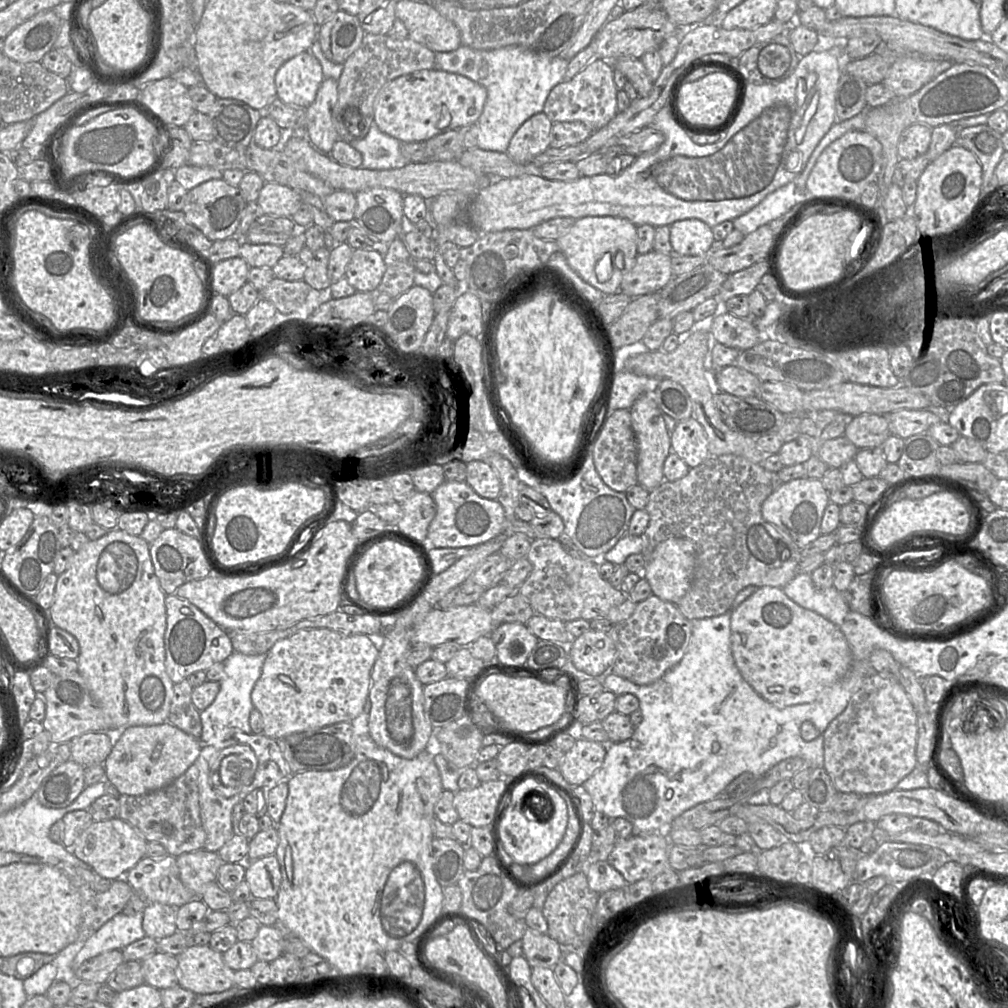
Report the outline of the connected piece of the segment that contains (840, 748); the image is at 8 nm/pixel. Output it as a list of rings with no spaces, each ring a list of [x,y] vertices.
[[[873,672],[851,697],[846,709],[824,732],[824,766],[834,788],[842,793],[876,795],[889,792],[918,764],[916,743],[918,735],[917,712],[898,681],[891,681]]]

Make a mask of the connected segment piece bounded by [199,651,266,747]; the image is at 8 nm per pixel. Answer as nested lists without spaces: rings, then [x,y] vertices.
[[[234,651],[233,654],[223,662],[224,676],[222,680],[219,682],[220,683],[219,692],[213,703],[210,706],[208,706],[205,710],[200,712],[202,732],[199,740],[203,745],[216,746],[219,745],[219,741],[222,741],[223,747],[223,740],[228,740],[235,733],[247,733],[247,734],[252,733],[252,730],[249,725],[249,716],[254,708],[253,703],[251,701],[251,692],[256,681],[259,679],[261,675],[265,659],[266,654],[245,655],[240,652]]]

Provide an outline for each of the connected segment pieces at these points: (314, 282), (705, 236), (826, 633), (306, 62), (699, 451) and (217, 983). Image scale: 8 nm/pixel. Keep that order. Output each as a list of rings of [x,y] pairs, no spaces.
[[[305,246],[298,257],[306,266],[303,280],[310,287],[316,290],[325,290],[330,287],[331,280],[327,272],[330,249],[323,247],[312,250]]]
[[[698,219],[674,222],[670,226],[670,244],[673,255],[707,256],[716,246],[710,228]]]
[[[769,586],[757,588],[757,590],[745,601],[743,601],[732,613],[730,619],[730,630],[731,652],[742,677],[763,699],[777,708],[785,708],[793,705],[813,702],[825,688],[842,679],[850,669],[852,652],[842,631],[835,624],[820,614],[796,604],[794,601],[788,598],[781,588]]]
[[[303,51],[277,70],[277,97],[287,105],[308,108],[314,102],[324,79],[320,62],[309,51]]]
[[[694,417],[677,422],[670,440],[672,452],[689,468],[702,464],[710,457],[705,430]]]
[[[190,944],[183,953],[177,956],[179,986],[196,995],[220,993],[232,988],[235,971],[226,965],[222,954],[209,945]]]

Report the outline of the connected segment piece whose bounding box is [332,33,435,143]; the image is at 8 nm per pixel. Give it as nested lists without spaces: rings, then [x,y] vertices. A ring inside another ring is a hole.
[[[365,33],[360,46],[343,63],[343,71],[337,80],[338,100],[332,112],[332,122],[338,140],[349,143],[368,134],[374,122],[375,97],[387,82],[402,75],[434,67],[435,53],[409,37],[397,39],[387,34]]]

